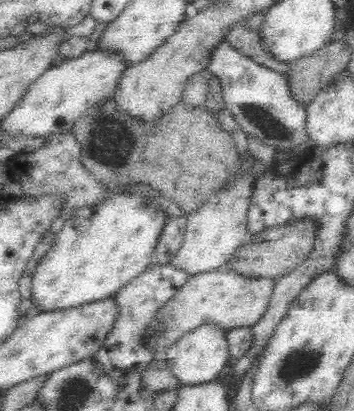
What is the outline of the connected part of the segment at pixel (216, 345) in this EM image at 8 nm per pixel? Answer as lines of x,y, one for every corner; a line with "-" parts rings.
201,324
195,330
184,334
174,344
171,344
165,352
166,363
171,374
180,380
180,384
197,384
205,380
217,378
227,361
231,359
231,349
227,341
228,329
217,324

